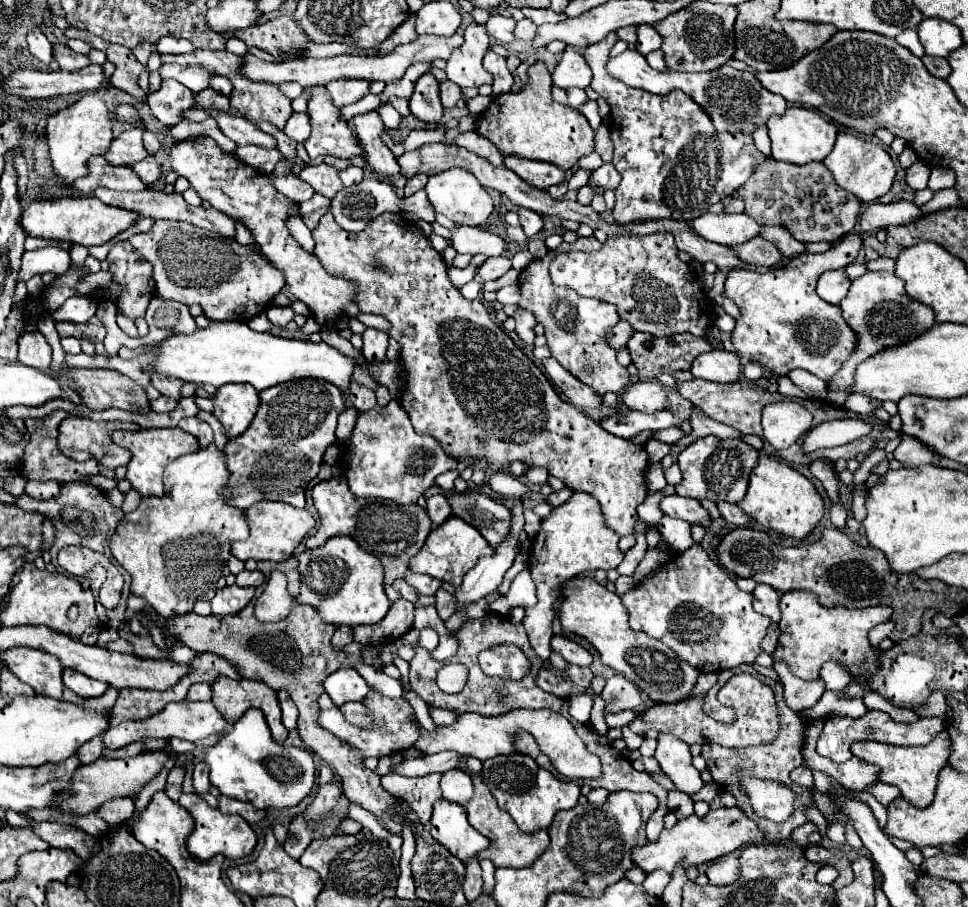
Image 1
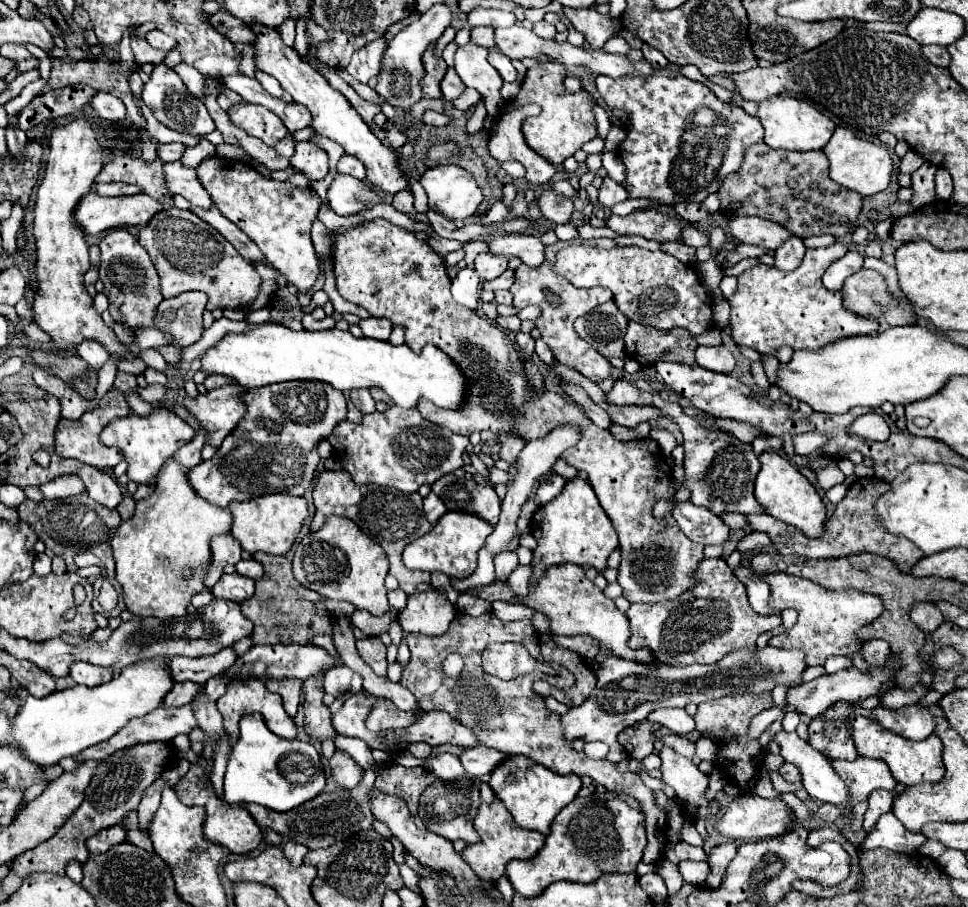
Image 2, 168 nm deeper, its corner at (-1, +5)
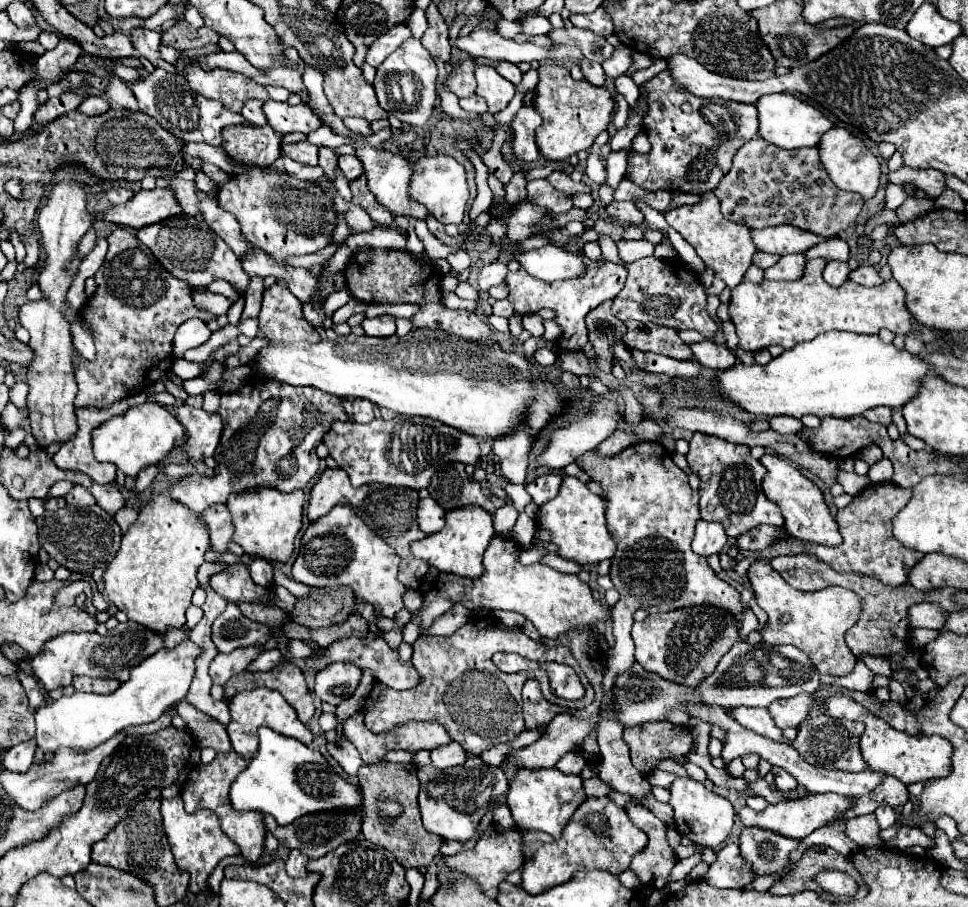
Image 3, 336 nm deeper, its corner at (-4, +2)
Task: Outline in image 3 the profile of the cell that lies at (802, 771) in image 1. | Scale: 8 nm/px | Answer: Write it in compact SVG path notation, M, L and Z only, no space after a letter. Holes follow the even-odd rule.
M772 768L770 772L774 774L774 782L776 782L776 788L778 788L778 790L782 790L782 792L792 792L792 790L796 790L798 782L796 782L784 768Z

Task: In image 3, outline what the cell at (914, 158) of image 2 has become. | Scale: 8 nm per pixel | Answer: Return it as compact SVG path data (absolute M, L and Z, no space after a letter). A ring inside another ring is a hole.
M902 166L896 172L888 172L888 180L892 184L912 182L922 190L928 198L938 198L946 190L946 176L938 170L912 170Z

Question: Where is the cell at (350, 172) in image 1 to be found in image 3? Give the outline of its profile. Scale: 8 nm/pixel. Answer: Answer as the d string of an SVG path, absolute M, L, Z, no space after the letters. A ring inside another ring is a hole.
M340 156L340 158L338 158L338 166L340 166L340 170L346 174L348 180L356 180L356 178L364 172L362 162L360 162L356 156Z

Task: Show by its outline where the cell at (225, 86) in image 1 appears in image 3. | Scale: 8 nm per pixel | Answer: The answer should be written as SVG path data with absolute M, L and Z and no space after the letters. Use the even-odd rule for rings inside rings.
M268 100L264 104L264 114L268 118L268 126L274 128L278 134L288 134L288 132L308 134L322 126L318 124L318 118L304 102L298 106L290 106L286 102Z

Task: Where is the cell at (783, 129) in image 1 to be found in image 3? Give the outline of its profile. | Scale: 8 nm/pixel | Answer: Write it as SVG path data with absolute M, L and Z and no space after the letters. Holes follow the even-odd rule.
M768 94L756 102L758 108L758 122L760 122L760 136L780 148L802 148L802 146L816 146L824 132L832 128L832 122L814 106L794 98L792 94Z

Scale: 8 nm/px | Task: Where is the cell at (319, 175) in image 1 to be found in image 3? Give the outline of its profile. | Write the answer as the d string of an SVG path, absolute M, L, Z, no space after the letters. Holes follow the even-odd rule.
M292 142L292 144L280 144L280 152L296 162L316 166L318 164L318 148L310 142Z

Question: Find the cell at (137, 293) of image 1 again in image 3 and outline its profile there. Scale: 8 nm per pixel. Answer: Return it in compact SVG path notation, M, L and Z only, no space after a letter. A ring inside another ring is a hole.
M116 228L108 236L108 254L94 280L96 292L88 298L88 306L82 306L80 316L94 336L96 358L78 358L76 408L110 408L118 400L148 390L172 368L172 340L178 326L188 318L204 318L204 322L216 318L198 310L192 300L194 288L162 268L150 248L126 228Z

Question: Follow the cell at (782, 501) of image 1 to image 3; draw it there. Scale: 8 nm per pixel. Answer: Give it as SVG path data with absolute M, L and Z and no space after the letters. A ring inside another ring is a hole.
M764 454L760 458L760 462L768 470L768 474L762 482L764 494L768 496L768 500L772 500L780 506L784 520L786 520L784 522L786 532L790 532L790 536L794 536L802 542L814 542L814 544L824 544L824 546L840 546L842 536L838 532L838 524L832 518L820 488L812 480L802 476L800 470L794 464L790 464L788 460L784 460L776 454Z

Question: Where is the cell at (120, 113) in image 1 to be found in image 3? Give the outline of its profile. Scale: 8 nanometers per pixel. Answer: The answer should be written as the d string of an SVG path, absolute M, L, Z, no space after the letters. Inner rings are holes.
M88 96L84 98L84 102L78 106L78 110L84 114L84 116L98 116L102 112L106 112L110 106L108 102L102 98L102 96Z

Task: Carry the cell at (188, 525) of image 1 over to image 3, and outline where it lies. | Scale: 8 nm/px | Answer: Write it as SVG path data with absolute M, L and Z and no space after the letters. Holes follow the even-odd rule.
M154 496L122 536L122 546L102 576L106 598L122 610L128 620L156 634L186 626L184 614L198 588L196 570L204 562L208 544L208 528L198 514L174 502L170 496Z

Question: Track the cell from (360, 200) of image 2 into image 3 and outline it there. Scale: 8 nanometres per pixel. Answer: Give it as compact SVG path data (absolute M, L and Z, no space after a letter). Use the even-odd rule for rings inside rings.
M326 146L318 148L318 164L324 168L326 176L332 180L332 178L334 178L334 170L336 170L336 156L332 156L330 152L332 152L332 150L326 148Z

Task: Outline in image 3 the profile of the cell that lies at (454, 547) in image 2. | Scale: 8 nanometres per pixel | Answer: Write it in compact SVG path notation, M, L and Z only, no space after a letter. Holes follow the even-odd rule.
M466 506L466 508L454 508L446 512L446 524L440 532L426 536L420 542L412 544L412 552L416 558L426 560L430 566L436 566L440 572L450 572L466 578L478 578L484 572L482 556L494 538L492 528L492 516L478 506Z

